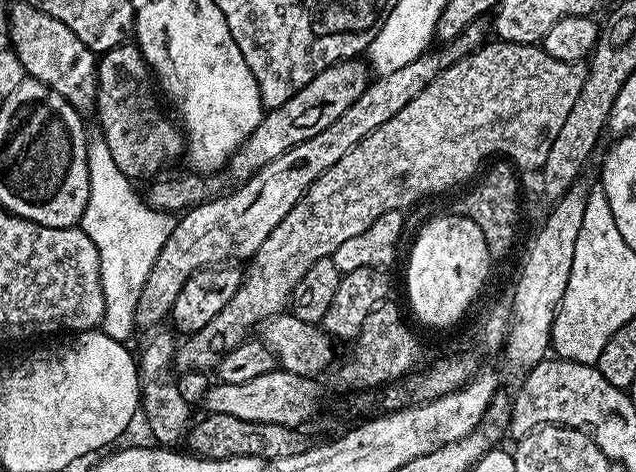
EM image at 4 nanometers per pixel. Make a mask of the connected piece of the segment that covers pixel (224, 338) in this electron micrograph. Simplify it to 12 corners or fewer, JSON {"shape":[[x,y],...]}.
{"shape":[[497,39],[328,167],[173,368],[213,370],[380,215],[541,170],[585,64]]}

